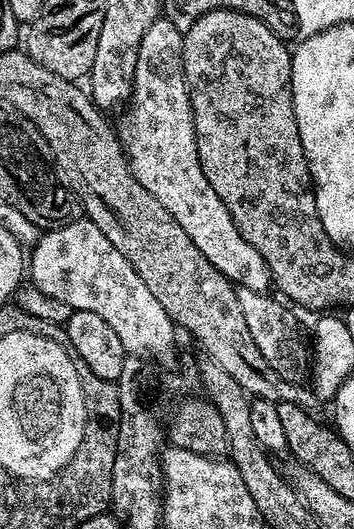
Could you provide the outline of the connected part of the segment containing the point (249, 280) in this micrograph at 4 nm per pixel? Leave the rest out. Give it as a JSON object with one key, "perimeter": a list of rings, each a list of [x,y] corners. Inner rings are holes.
{"perimeter":[[[160,18],[154,20],[139,43],[137,54],[137,70],[135,81],[131,83],[131,99],[126,105],[123,117],[117,124],[117,135],[123,150],[127,154],[127,162],[131,172],[161,206],[189,234],[193,246],[201,250],[201,254],[227,280],[239,288],[248,288],[254,292],[266,293],[272,287],[271,271],[266,262],[257,254],[257,250],[237,230],[225,202],[217,198],[217,190],[209,186],[209,178],[205,178],[205,170],[201,170],[201,158],[197,154],[197,138],[191,113],[191,99],[187,89],[187,79],[183,69],[183,32],[171,20]]]}

